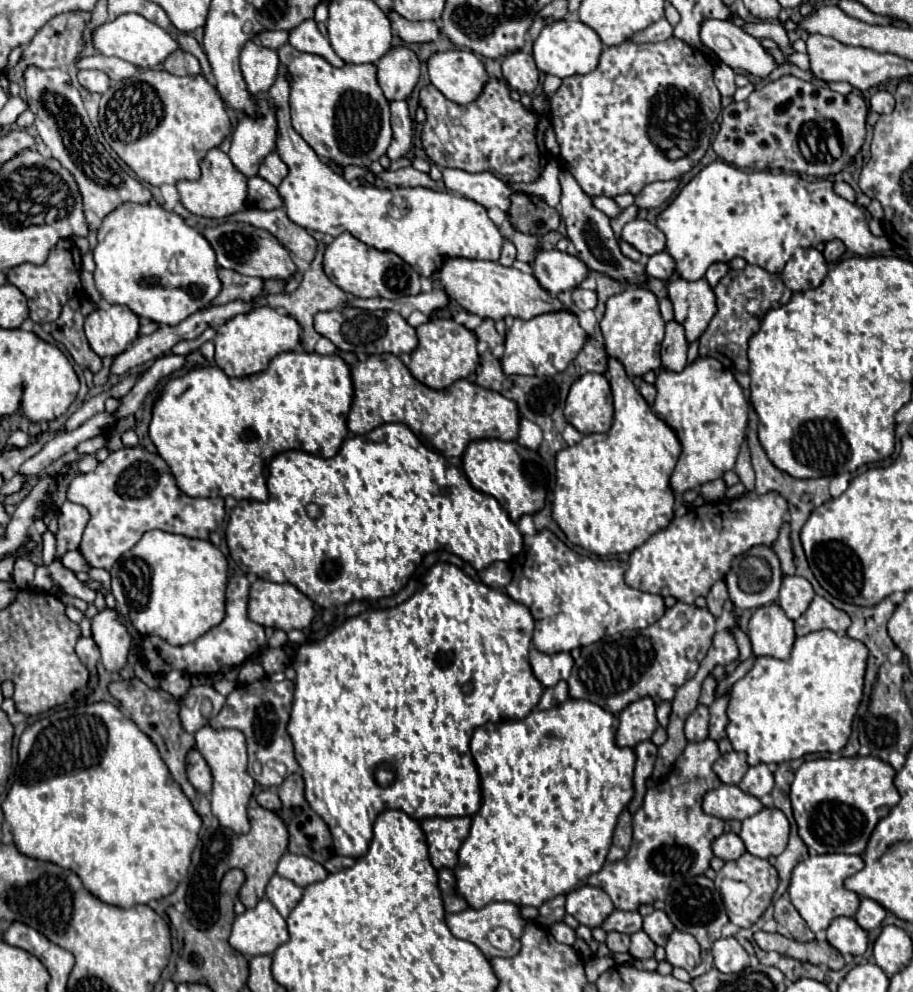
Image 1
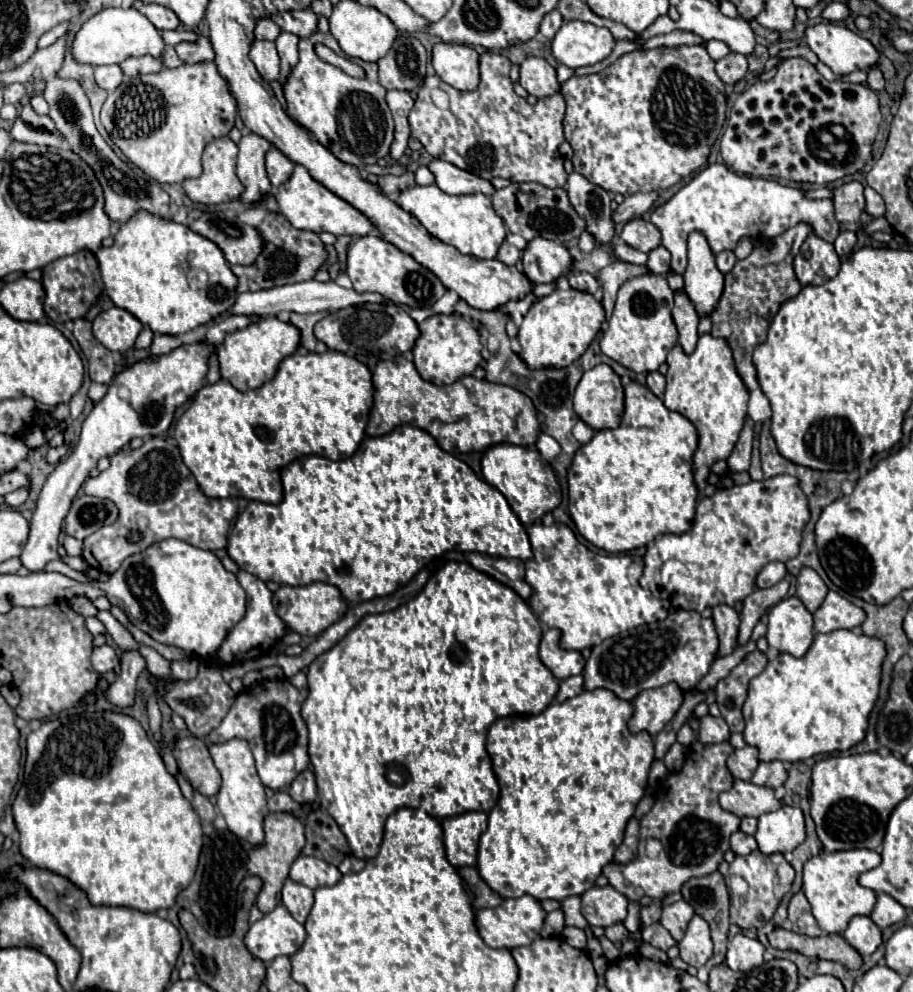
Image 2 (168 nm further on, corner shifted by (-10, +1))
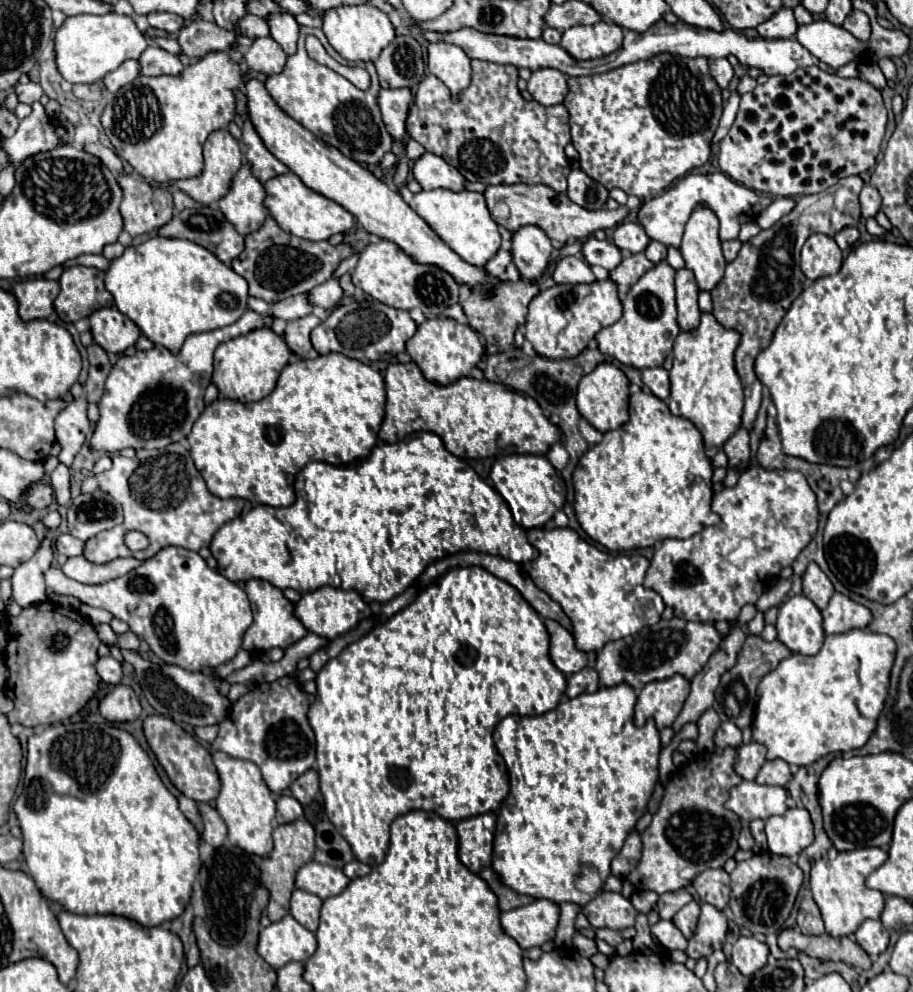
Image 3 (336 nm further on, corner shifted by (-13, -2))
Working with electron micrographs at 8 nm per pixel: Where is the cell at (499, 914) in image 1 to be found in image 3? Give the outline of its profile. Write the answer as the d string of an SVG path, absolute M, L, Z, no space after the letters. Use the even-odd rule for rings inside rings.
M537 899L531 905L501 915L501 925L523 949L541 947L555 937L559 905L549 899Z

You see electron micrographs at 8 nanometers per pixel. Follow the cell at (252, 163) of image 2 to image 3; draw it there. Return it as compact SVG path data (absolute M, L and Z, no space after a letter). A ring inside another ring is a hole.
M245 163L231 179L229 191L219 199L219 209L223 211L225 219L235 227L237 233L249 235L257 231L265 217L267 207L263 205L265 189L263 185L251 175L249 163Z

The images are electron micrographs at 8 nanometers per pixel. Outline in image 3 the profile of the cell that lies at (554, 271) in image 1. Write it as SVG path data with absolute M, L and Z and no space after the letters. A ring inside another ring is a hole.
M519 227L513 231L511 255L521 277L535 281L549 265L553 253L551 239L539 227Z

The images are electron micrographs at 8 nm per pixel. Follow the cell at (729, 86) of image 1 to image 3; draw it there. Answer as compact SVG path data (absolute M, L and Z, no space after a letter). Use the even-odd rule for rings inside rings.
M711 59L709 61L709 73L721 89L725 89L729 85L729 81L733 79L733 67L729 65L727 59Z

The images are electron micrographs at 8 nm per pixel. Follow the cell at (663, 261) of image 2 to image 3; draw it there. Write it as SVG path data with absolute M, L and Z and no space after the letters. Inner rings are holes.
M651 241L651 243L647 245L647 249L645 249L645 255L647 255L647 259L651 259L653 263L659 263L659 259L665 259L665 257L667 257L667 247L665 247L663 243L659 243L659 241Z

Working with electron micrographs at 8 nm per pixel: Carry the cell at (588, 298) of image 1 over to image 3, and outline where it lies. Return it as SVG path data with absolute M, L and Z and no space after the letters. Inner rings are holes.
M563 257L557 261L553 269L553 281L555 283L591 283L595 281L595 275L591 267L581 257Z

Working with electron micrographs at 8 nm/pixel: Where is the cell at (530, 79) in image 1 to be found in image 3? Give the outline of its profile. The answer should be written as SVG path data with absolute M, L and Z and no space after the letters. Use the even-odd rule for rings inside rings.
M543 69L535 71L527 85L531 97L545 107L563 103L567 95L567 75L557 69Z

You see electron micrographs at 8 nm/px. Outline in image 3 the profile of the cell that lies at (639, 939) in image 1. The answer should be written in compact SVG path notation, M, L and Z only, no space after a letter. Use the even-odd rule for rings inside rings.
M661 919L659 923L655 923L651 927L651 933L663 943L665 949L673 951L673 949L681 949L685 951L687 949L687 939L683 937L683 933L673 925L673 921L665 921Z

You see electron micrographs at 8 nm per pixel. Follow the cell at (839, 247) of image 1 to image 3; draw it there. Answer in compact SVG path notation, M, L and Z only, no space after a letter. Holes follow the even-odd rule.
M845 227L845 229L841 229L841 231L835 235L835 241L837 241L837 245L839 245L843 251L849 249L851 245L855 245L857 239L859 239L859 231L857 231L855 227Z

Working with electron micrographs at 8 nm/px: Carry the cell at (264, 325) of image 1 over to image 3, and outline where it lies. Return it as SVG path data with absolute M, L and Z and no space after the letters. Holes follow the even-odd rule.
M267 329L251 331L247 335L239 335L217 347L211 381L219 389L221 397L241 401L241 403L253 403L267 397L275 389L279 373L287 365L289 355L291 351L283 343L281 335L275 335L273 331Z

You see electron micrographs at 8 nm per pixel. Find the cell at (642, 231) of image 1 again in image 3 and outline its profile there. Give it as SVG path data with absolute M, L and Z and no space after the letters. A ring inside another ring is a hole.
M619 223L613 231L613 243L625 253L645 251L649 241L651 239L643 231L643 227L639 227L639 223Z

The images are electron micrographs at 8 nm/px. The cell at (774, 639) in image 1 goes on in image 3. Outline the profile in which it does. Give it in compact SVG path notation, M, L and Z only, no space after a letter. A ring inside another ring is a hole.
M795 595L779 607L777 639L785 643L793 653L817 655L823 647L825 631L821 611L805 595Z

